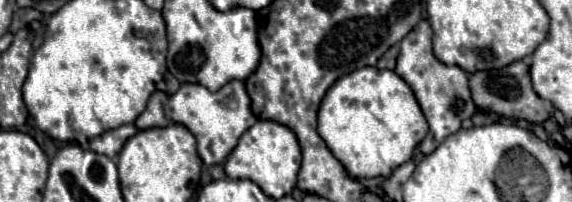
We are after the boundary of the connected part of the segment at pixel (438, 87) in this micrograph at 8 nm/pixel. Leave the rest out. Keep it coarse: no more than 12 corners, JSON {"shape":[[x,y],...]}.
{"shape":[[426,20],[402,38],[396,74],[428,120],[432,154],[476,114],[468,76],[432,54]]}

